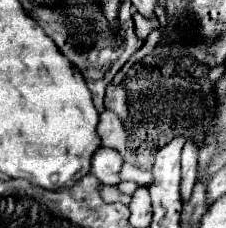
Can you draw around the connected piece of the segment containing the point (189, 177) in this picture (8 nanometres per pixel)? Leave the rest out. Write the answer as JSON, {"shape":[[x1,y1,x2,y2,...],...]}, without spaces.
{"shape":[[187,140,181,154,181,200,191,196,191,190,197,180,197,144,195,140]]}

